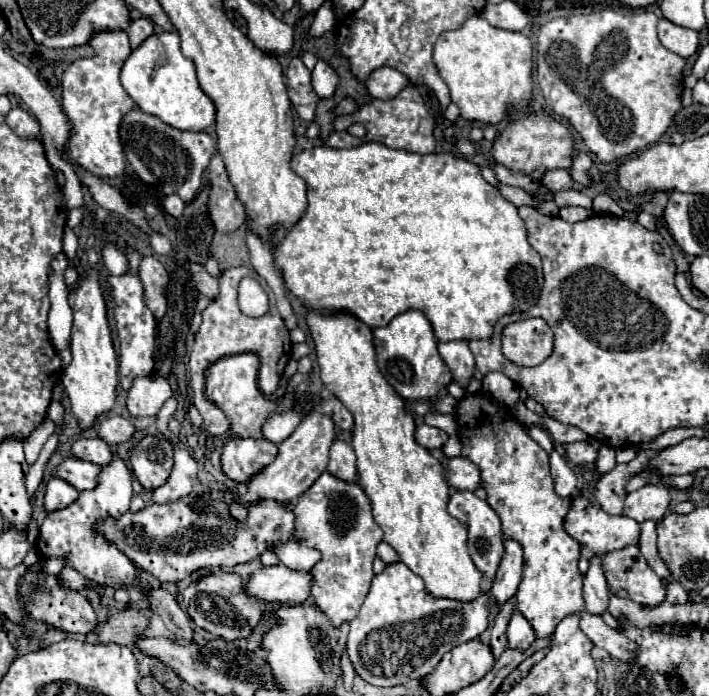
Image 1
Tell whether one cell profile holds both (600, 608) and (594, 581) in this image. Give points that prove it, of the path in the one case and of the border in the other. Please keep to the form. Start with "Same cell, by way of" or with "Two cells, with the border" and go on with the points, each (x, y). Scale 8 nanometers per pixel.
Same cell, by way of (605, 601)

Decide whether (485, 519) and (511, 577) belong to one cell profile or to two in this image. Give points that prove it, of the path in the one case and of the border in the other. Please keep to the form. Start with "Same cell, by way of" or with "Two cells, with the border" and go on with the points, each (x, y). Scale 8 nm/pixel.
Two cells, with the border (490, 584), (495, 580), (495, 575), (497, 574), (499, 565), (501, 564), (501, 561), (503, 560), (505, 554), (504, 538)

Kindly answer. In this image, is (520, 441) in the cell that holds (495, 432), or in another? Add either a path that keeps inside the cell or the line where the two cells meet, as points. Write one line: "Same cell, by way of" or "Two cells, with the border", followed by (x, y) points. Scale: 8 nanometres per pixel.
Same cell, by way of (508, 427)

